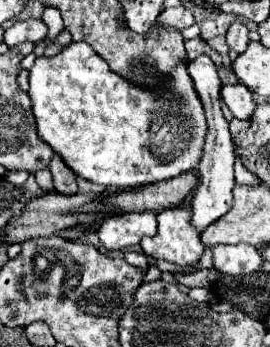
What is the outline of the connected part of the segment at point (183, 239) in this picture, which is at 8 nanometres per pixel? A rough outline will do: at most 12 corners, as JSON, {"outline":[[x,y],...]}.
{"outline":[[191,208],[157,214],[141,248],[155,260],[195,264],[205,246]]}

